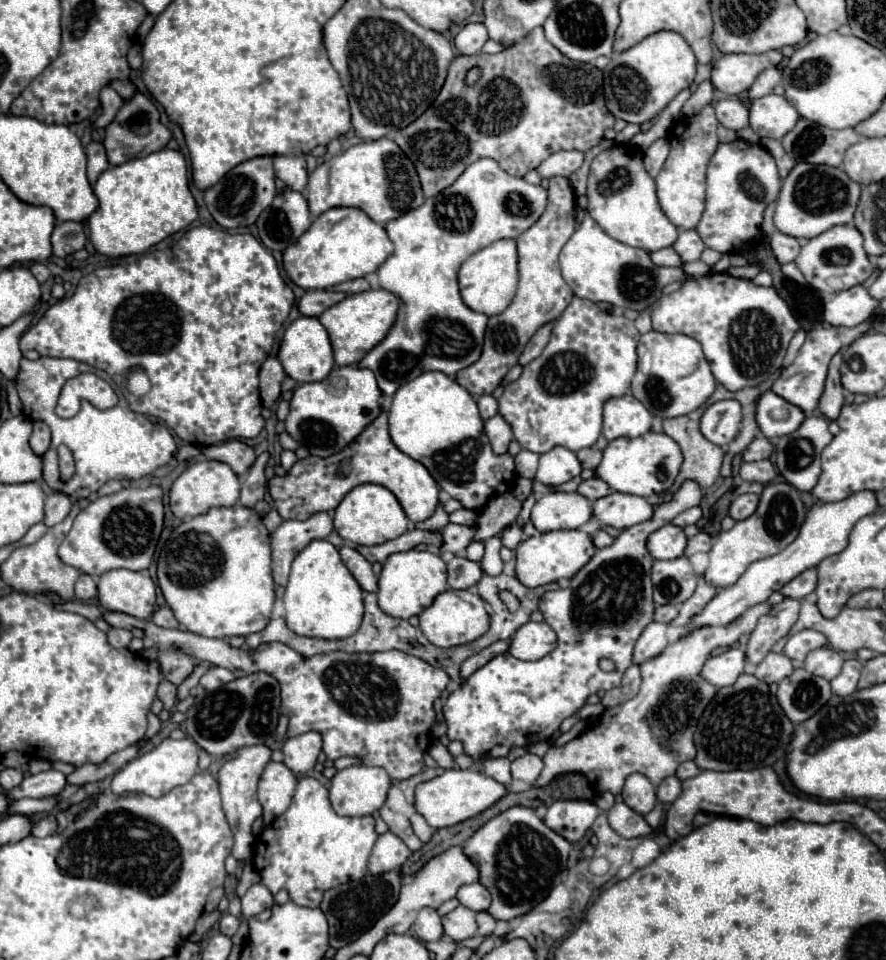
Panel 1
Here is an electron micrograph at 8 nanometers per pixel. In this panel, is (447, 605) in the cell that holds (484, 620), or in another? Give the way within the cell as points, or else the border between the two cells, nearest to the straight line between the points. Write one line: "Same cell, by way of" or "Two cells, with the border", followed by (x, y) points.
Same cell, by way of (466, 617)

